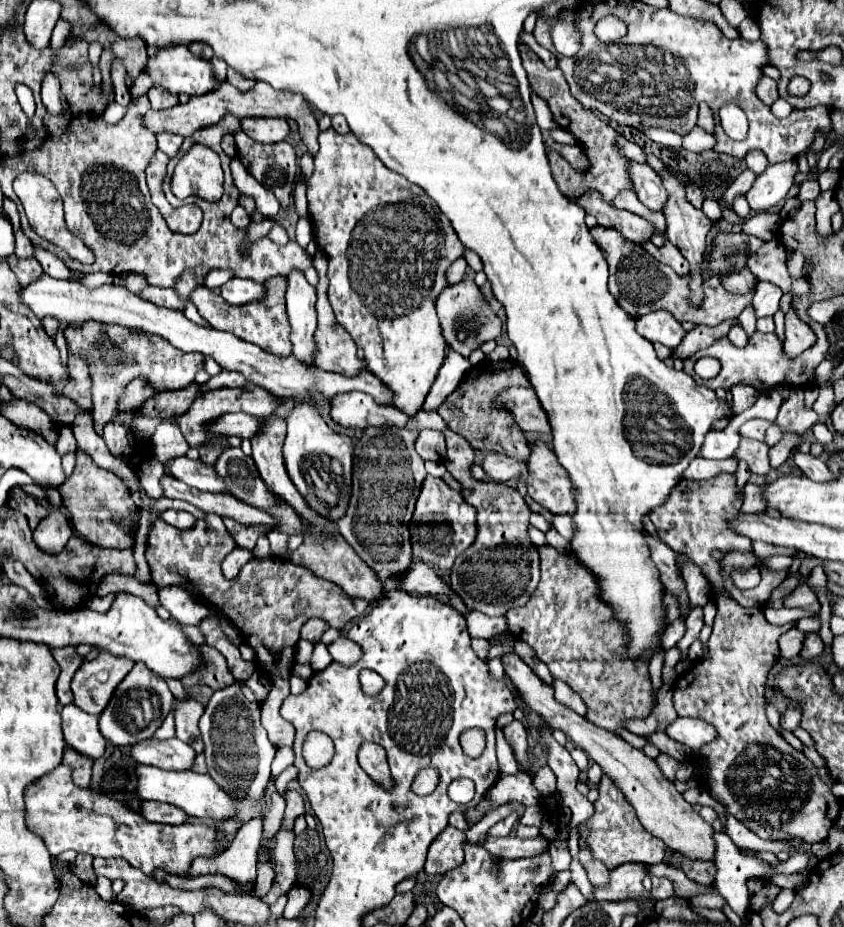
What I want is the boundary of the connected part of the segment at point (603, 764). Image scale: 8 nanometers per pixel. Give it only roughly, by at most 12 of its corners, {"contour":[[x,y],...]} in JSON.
{"contour":[[515,655],[517,695],[623,791],[669,849],[713,861],[713,827],[659,765],[555,699]]}

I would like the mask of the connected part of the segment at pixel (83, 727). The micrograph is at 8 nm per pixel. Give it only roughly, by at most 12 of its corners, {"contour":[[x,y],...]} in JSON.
{"contour":[[61,709],[69,747],[91,759],[105,753],[97,715]]}

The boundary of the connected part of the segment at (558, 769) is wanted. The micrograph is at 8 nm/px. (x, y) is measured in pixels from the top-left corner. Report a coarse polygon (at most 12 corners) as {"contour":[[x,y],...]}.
{"contour":[[541,731],[547,765],[557,777],[561,805],[569,807],[568,848],[579,854],[577,825],[593,815],[575,789],[579,769],[551,731]]}

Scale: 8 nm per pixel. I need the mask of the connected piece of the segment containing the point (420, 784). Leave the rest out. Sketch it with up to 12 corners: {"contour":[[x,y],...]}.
{"contour":[[435,769],[417,773],[411,791],[429,795],[439,783]]}

